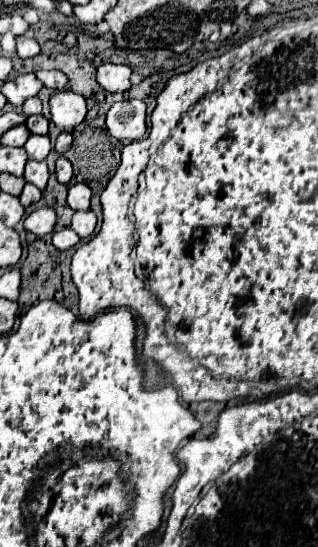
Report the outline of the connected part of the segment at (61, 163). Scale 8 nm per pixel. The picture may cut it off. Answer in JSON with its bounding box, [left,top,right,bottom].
[56,156,74,184]

